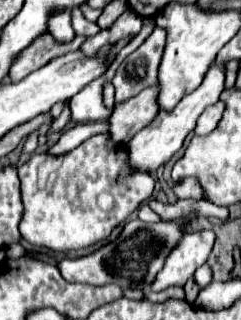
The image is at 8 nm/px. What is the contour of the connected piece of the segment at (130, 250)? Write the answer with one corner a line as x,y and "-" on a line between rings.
191,213
189,217
179,217
171,221
159,221
153,225
145,225
139,219
127,221
121,235
101,247
99,251
79,257
79,259
63,259
59,263
59,271
65,281
69,283
89,283
89,285
107,285
117,283
119,287
133,287
133,289
149,289
151,281
155,281
155,275
163,269
167,253
177,245
179,237
185,233
185,225
191,223
197,215

